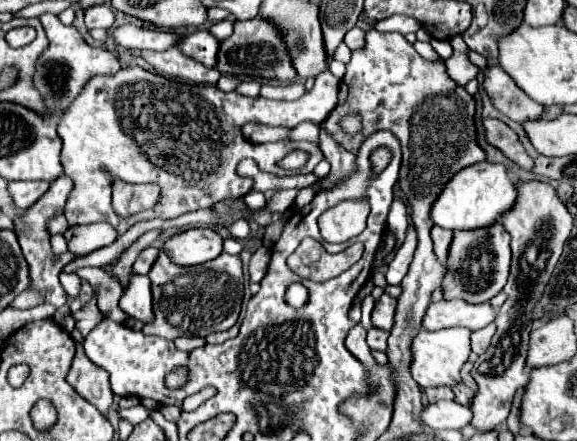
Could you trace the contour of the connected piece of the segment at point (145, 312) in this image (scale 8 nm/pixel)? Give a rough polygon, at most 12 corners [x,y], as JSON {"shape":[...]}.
{"shape":[[132,274],[118,306],[140,322],[152,318],[148,276]]}

